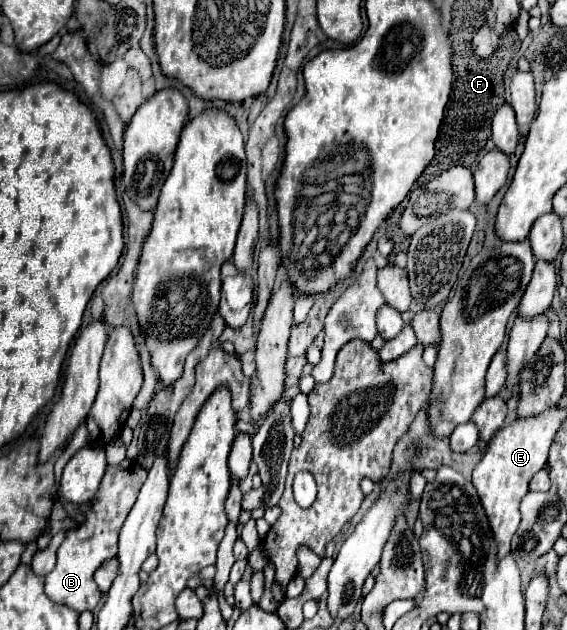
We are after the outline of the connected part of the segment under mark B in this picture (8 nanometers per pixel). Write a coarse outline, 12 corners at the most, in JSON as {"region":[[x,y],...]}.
{"region":[[131,459],[107,467],[81,527],[67,531],[45,593],[79,613],[101,591],[93,573],[145,483]]}

